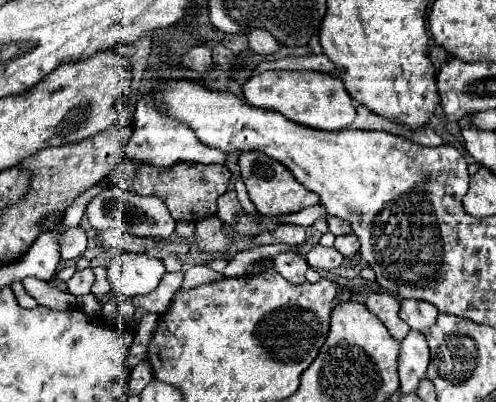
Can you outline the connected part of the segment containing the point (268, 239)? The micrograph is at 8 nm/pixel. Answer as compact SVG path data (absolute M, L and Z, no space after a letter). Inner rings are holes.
M279 225L275 231L267 231L255 237L257 245L271 245L271 243L287 243L287 245L301 245L305 243L305 227L301 225Z

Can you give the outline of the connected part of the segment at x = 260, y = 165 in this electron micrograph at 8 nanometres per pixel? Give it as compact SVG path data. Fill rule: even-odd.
M259 151L241 153L239 167L241 167L241 177L247 185L249 199L253 201L257 211L263 215L273 217L273 215L283 215L283 213L295 213L295 211L301 211L309 205L319 203L319 197L313 191L309 191L307 187L303 187L299 181L295 181L295 177L289 173L289 169L285 165L281 165L279 161L267 157Z

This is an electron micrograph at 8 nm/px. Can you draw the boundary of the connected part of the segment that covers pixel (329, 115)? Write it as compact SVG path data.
M317 71L255 73L243 83L243 95L251 105L275 109L289 121L295 121L313 129L339 131L339 129L347 129L355 119L355 103L347 93L347 89L343 87L343 81L327 73L317 73Z

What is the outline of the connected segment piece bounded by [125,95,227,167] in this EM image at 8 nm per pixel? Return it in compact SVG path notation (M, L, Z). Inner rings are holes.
M143 95L135 107L133 135L127 143L125 153L129 159L151 163L155 167L169 167L169 165L175 165L177 161L219 163L219 165L225 165L227 161L227 153L205 149L205 145L201 145L197 137L193 137L193 131L185 129L185 125L177 125L177 121L165 121L165 117L157 117L157 111L153 109L153 101L149 101L149 95Z

